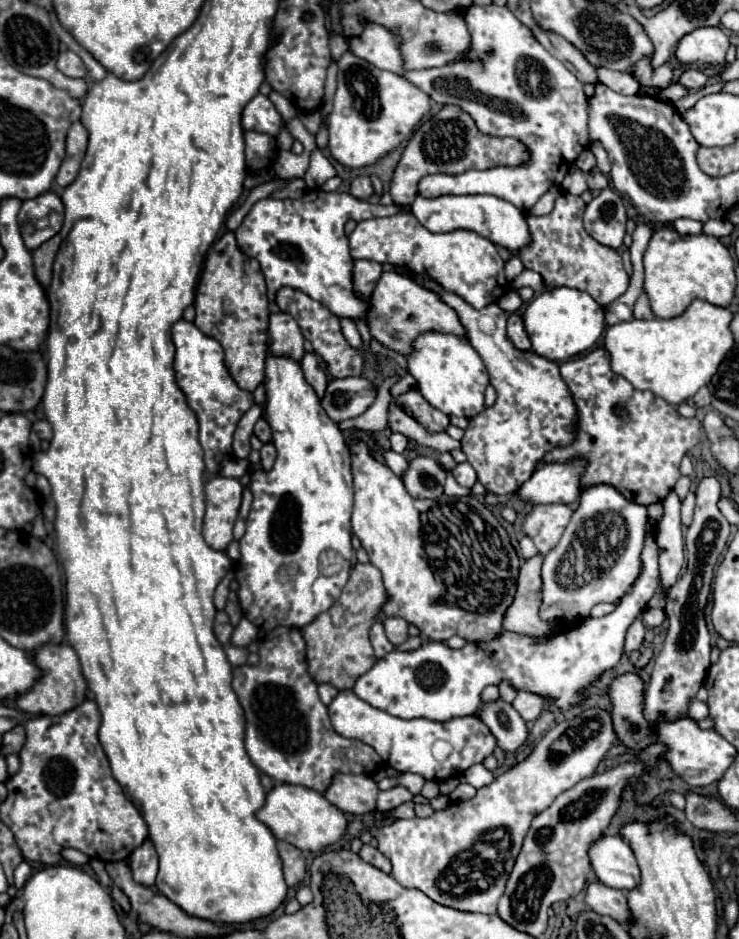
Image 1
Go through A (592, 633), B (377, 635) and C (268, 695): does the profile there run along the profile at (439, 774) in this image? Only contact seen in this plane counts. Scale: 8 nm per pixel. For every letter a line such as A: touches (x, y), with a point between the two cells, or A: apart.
A: touches (407, 718)
B: apart
C: touches (353, 738)

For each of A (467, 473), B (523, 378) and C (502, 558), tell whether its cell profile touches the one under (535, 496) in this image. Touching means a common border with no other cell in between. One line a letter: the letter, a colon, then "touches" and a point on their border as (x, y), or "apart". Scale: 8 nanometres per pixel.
A: apart
B: touches (528, 477)
C: apart

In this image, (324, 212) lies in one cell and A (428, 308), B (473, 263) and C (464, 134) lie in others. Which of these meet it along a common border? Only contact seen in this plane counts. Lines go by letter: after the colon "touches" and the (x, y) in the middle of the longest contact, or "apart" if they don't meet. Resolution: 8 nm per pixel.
A: touches (369, 310)
B: touches (383, 216)
C: touches (402, 204)

